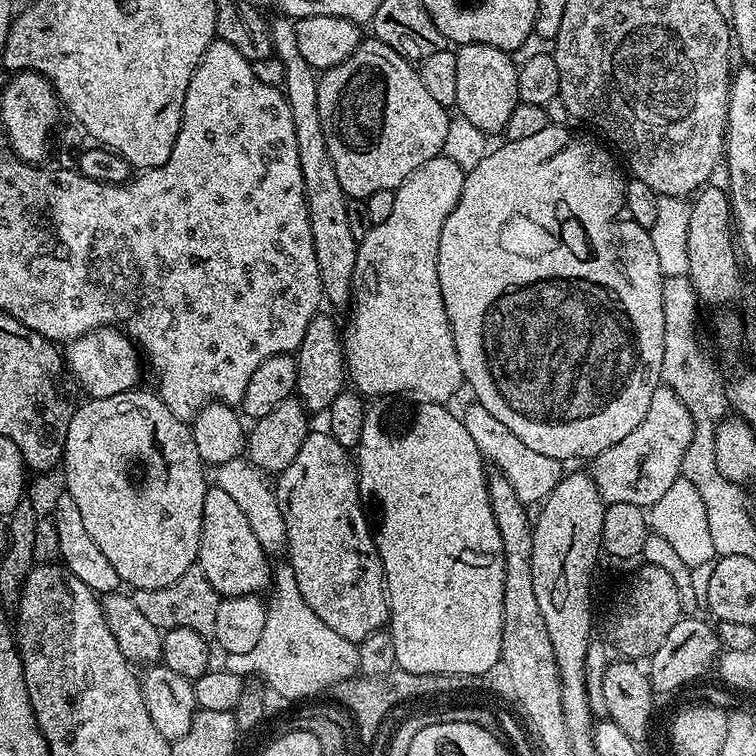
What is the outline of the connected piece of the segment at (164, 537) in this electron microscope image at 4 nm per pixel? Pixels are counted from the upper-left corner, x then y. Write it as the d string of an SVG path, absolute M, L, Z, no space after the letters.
M133 390L122 394L110 394L110 398L98 398L97 400L85 399L85 404L75 409L70 418L70 426L66 430L66 442L64 443L64 458L62 469L64 468L64 484L67 495L78 502L78 511L82 514L82 522L86 525L86 530L90 538L94 538L94 546L106 554L110 566L118 570L118 578L125 585L129 584L129 589L138 588L165 588L186 570L197 563L200 554L200 535L202 534L202 502L206 498L210 484L206 479L206 465L198 454L198 446L192 437L192 429L185 421L178 419L159 398L155 391L140 392Z

